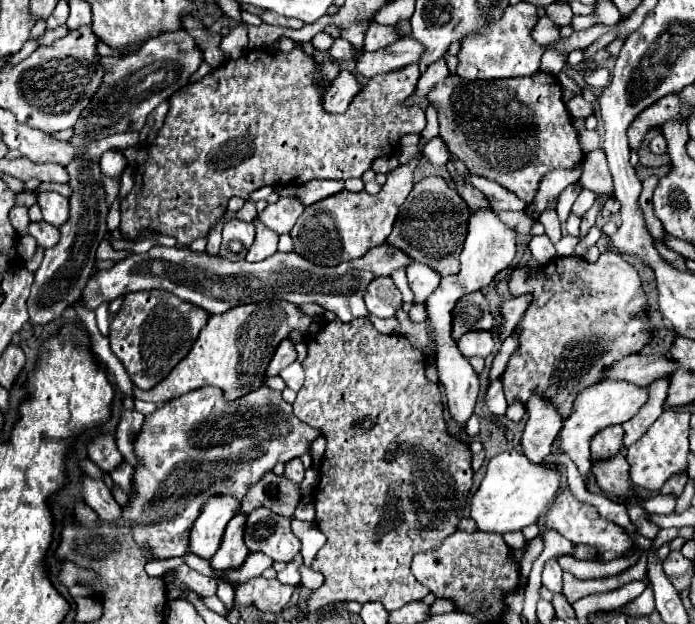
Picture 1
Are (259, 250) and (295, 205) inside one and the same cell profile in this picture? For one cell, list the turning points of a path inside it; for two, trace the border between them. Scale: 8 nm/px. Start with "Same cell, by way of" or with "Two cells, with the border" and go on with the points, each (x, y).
Two cells, with the border (257, 218), (267, 228), (269, 228), (269, 230), (274, 230), (275, 232), (277, 232), (277, 234), (280, 235)

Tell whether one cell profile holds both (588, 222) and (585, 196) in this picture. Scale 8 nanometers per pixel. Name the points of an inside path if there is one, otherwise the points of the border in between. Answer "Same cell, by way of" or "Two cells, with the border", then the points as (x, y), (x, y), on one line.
Two cells, with the border (583, 219), (585, 217), (585, 214), (593, 207), (593, 204), (597, 201)

